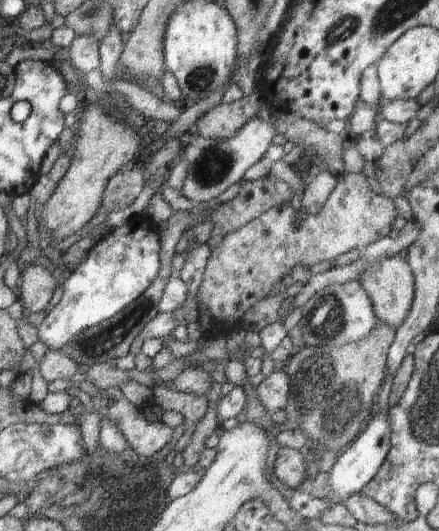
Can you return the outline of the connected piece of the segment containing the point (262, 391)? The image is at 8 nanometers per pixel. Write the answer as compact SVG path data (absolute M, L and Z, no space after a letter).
M277 367L273 373L265 377L256 392L268 413L273 414L276 411L285 410L291 388L289 387L289 376L283 367Z

